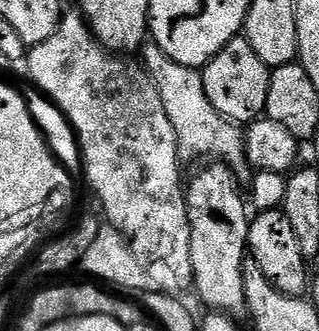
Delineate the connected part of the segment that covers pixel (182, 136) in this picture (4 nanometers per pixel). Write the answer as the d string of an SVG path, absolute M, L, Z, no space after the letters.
M153 41L147 42L141 48L140 59L146 72L156 81L156 89L160 89L160 97L164 101L168 121L172 121L172 129L176 129L179 156L183 160L221 161L231 169L243 166L246 163L246 140L243 132L229 119L223 117L208 101L204 93L201 70L172 61L172 57L163 53Z

